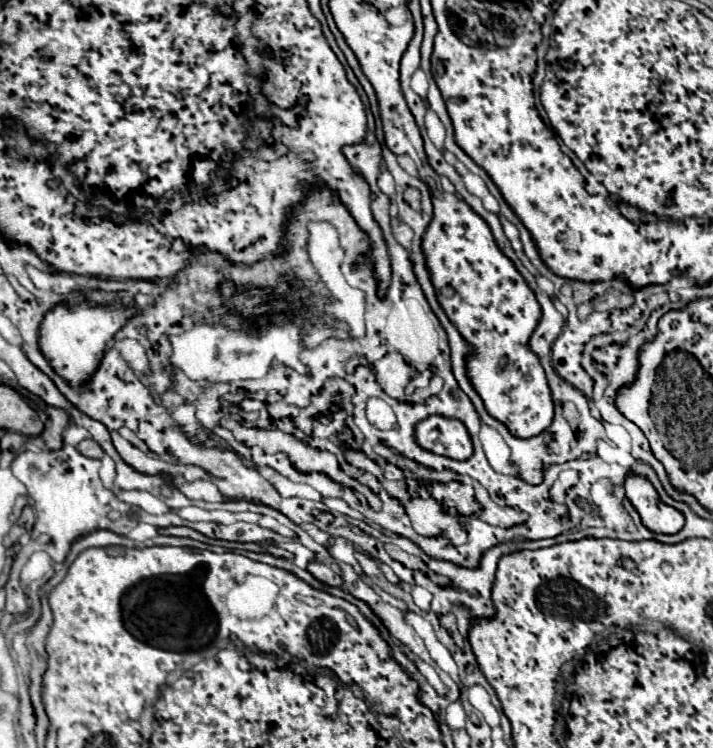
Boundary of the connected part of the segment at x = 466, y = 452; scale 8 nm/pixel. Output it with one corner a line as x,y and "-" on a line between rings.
429,416
415,426
417,444
433,454
447,456
453,460
467,460
473,454
469,432
459,420

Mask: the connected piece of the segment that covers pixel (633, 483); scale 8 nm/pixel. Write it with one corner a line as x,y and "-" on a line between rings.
629,474
625,480
625,494
629,502
641,516
641,522
655,534
677,534
685,518
675,508
659,502
655,488
649,484
647,478
637,474

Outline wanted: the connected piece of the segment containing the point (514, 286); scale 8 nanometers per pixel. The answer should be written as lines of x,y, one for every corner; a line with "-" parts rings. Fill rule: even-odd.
437,186
433,196
433,220
423,234
421,250
425,254
425,264
431,274
431,282
435,286
441,308
455,324
463,340
471,346
471,354
467,358
467,376
481,396
485,410
495,420
505,424
513,436
537,436
553,420
551,390
537,354
533,354
529,348
529,338
541,318
541,306
513,262
497,248
485,220
475,214
459,196
439,190
441,188

